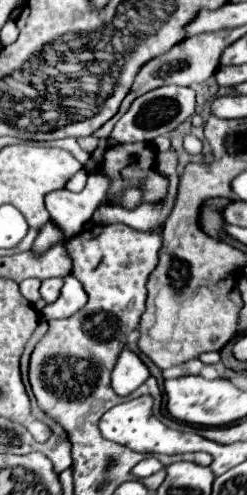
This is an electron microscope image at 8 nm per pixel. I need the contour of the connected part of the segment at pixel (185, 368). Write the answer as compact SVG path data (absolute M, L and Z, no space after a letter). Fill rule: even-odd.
M188 360L188 362L182 362L178 366L172 366L172 368L166 368L162 372L162 376L168 380L168 378L178 378L178 376L190 376L190 374L198 374L200 368L204 364L200 360Z

